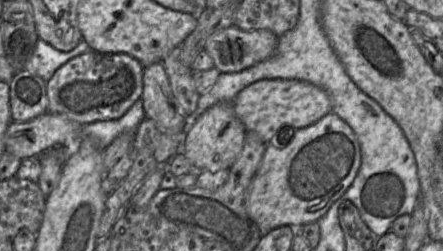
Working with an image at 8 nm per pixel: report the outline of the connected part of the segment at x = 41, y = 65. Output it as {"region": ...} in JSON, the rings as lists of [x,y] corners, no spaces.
{"region":[[[39,38],[31,57],[24,66],[24,70],[36,74],[48,82],[56,70],[66,62],[91,51],[94,50],[84,40],[73,50],[63,52]]]}

